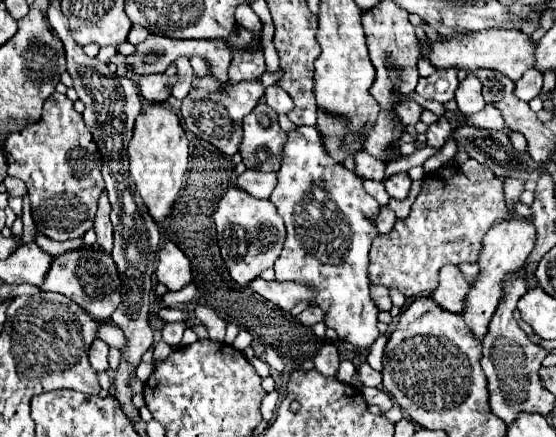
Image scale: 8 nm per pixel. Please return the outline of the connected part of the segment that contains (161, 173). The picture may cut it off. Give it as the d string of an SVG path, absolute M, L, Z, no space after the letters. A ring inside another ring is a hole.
M151 105L143 109L143 113L135 121L133 139L127 147L129 153L129 173L135 181L135 187L149 209L149 215L153 215L155 223L163 223L165 217L171 213L173 203L185 185L185 177L189 171L189 139L177 119L177 115L159 105Z

